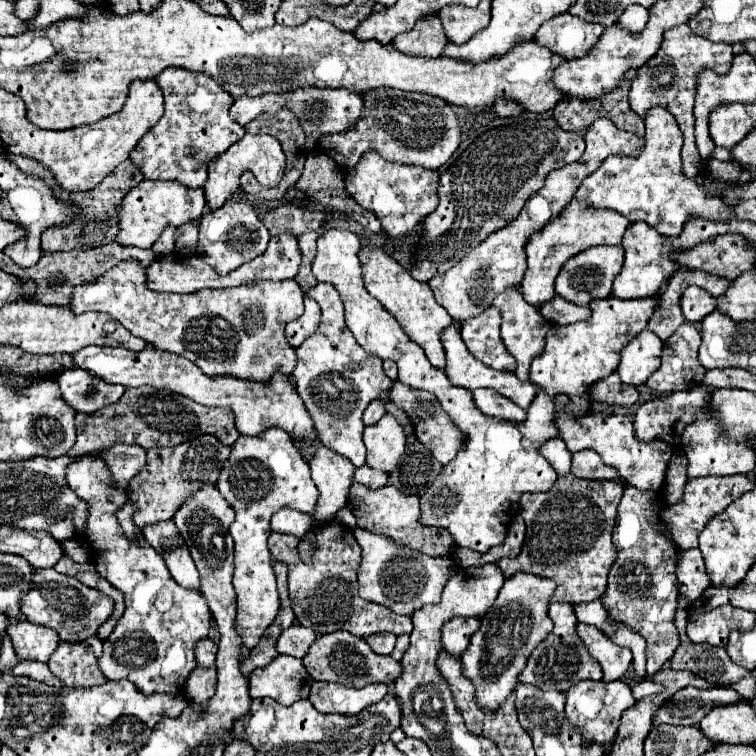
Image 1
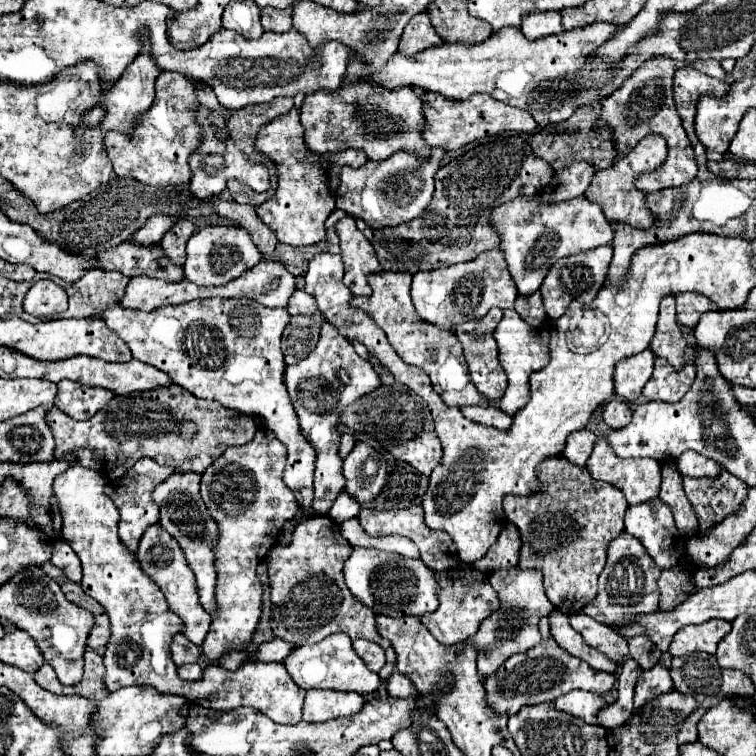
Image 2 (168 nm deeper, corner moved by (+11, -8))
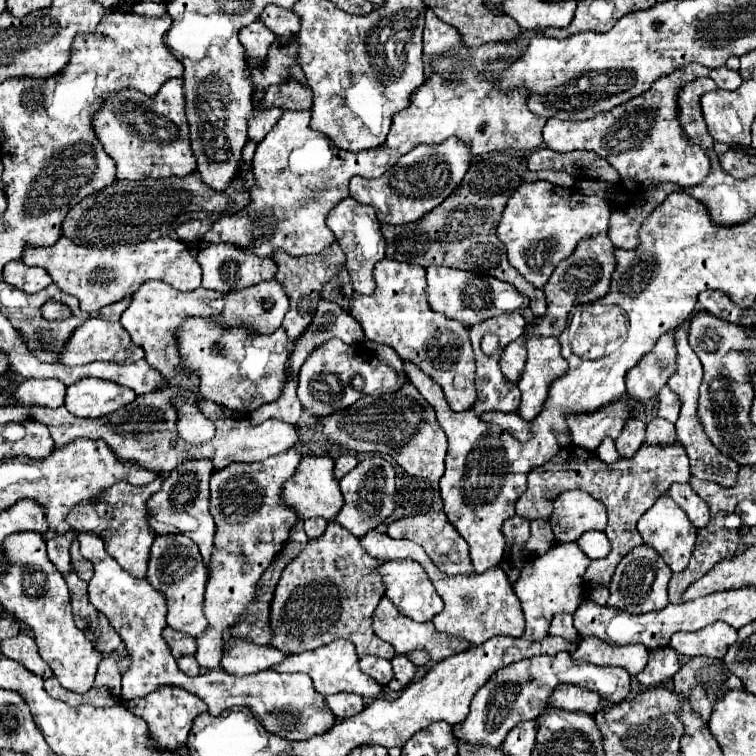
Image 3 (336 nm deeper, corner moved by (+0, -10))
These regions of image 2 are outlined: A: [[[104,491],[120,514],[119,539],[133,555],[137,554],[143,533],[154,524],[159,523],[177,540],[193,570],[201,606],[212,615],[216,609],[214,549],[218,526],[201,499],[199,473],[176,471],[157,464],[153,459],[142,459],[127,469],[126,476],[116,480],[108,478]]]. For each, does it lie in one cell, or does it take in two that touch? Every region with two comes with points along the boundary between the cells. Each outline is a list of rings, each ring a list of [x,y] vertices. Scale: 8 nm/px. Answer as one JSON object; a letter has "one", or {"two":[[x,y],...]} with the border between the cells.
{"A":{"two":[[175,471],[169,474],[152,490],[150,498],[158,508],[158,522]]}}

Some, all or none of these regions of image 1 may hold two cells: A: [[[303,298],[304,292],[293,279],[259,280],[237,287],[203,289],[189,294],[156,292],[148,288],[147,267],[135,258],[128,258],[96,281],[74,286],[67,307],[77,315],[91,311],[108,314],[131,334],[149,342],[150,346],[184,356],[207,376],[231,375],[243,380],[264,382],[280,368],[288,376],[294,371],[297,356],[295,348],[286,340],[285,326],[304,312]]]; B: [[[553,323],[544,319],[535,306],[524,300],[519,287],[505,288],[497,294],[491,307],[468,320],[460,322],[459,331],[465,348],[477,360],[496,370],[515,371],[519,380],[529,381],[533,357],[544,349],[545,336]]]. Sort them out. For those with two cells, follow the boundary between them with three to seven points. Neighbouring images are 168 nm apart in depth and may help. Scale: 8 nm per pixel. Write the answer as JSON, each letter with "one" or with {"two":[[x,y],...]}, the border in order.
{"A":"one","B":{"two":[[491,307],[493,306],[499,312],[499,335],[505,349],[514,358],[515,370]]}}

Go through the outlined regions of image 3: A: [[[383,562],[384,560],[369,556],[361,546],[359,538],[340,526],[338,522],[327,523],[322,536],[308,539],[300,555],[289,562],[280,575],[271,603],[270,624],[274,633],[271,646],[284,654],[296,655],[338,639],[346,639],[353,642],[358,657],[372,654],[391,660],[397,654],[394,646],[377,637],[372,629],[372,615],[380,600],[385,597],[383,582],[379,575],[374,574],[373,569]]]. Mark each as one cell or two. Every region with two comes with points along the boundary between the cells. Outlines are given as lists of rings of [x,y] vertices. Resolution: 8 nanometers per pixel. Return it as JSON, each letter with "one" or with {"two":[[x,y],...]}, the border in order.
{"A":"one"}

